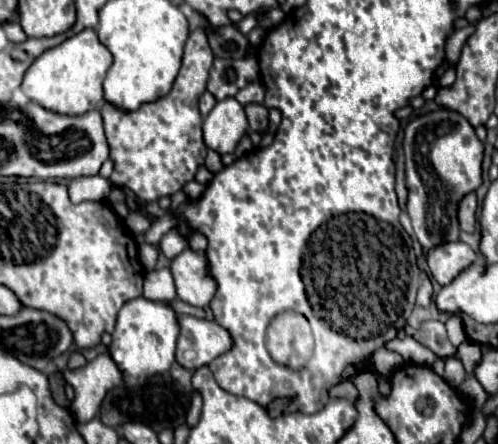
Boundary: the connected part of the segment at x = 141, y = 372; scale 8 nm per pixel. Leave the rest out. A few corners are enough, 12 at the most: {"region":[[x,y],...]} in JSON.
{"region":[[167,302],[123,304],[109,354],[125,388],[175,360]]}

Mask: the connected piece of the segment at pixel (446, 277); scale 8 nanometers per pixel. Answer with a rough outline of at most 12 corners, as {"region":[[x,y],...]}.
{"region":[[445,242],[427,254],[431,276],[449,284],[477,260],[465,242]]}

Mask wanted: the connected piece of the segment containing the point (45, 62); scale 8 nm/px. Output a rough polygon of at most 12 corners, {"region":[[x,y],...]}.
{"region":[[93,28],[49,48],[21,90],[59,114],[103,102],[113,56]]}

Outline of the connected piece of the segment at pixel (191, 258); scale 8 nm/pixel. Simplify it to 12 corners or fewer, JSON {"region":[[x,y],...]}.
{"region":[[189,248],[173,258],[179,300],[209,306],[217,286],[205,254]]}

